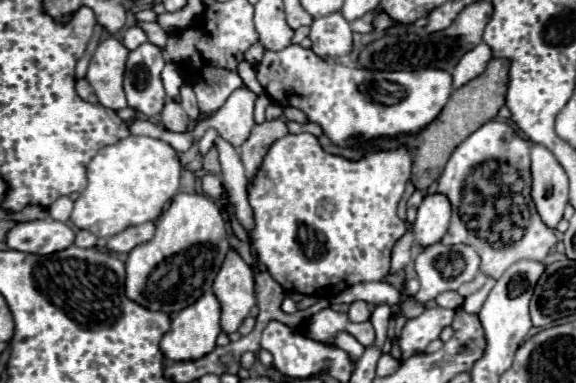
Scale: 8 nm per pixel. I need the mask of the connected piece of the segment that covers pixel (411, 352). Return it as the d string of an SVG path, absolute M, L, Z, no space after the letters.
M428 306L420 316L406 320L406 324L398 336L402 360L422 354L426 350L426 346L440 336L442 328L450 326L454 312L456 310Z

